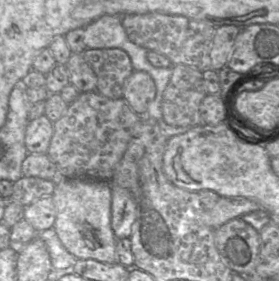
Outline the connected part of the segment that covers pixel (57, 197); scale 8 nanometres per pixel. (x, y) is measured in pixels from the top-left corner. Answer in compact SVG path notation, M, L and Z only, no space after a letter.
M57 177L53 192L56 208L54 229L68 252L77 259L117 262L117 238L111 226L112 184L90 178Z

